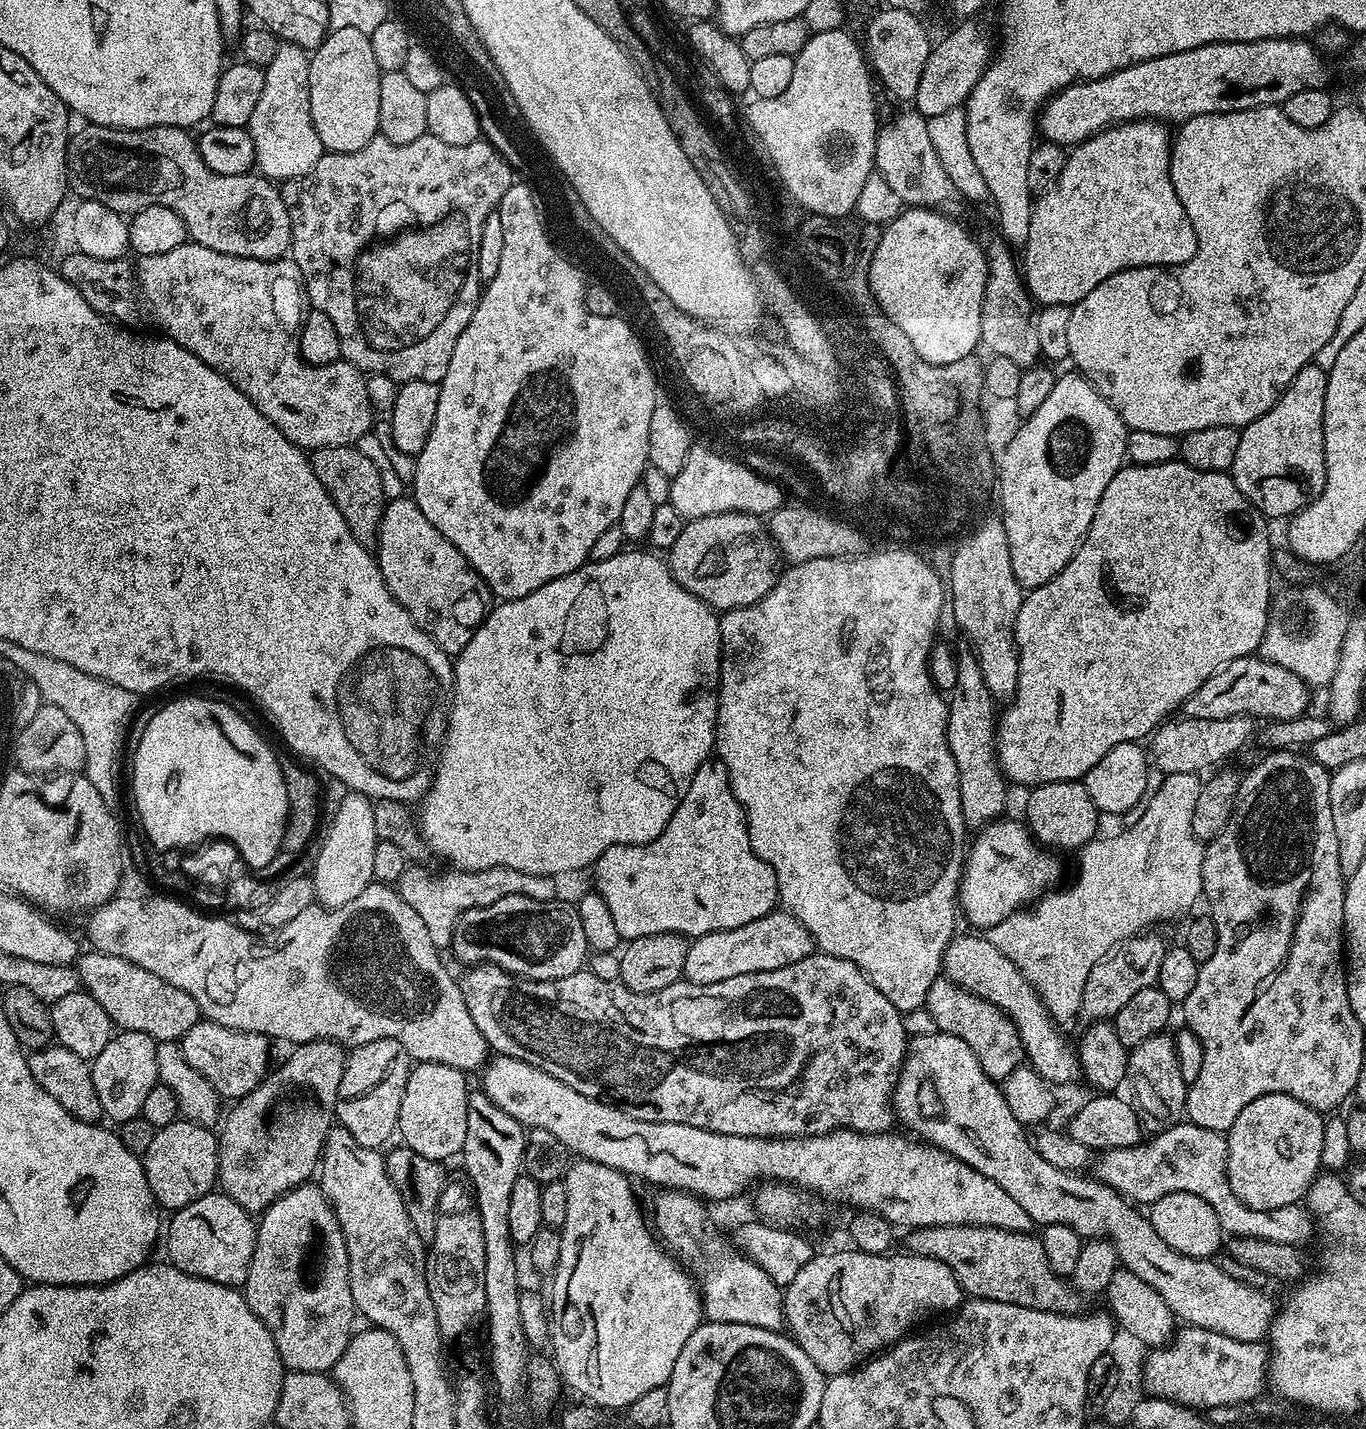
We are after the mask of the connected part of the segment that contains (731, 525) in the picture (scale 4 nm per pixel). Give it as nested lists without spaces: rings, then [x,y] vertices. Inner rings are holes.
[[[723,512],[687,521],[678,542],[667,549],[666,563],[672,577],[713,610],[756,604],[776,585],[782,571],[780,549],[765,521],[745,512]]]

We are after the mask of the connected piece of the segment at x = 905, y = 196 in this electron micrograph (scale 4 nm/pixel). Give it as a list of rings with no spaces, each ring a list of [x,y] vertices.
[[[915,110],[900,112],[888,125],[881,127],[876,134],[876,167],[875,171],[894,190],[894,194],[900,199],[901,205],[913,208],[934,208],[937,210],[947,209],[947,204],[952,199],[957,199],[958,193],[954,183],[942,168],[938,152],[930,142],[930,135],[927,129],[928,121]]]

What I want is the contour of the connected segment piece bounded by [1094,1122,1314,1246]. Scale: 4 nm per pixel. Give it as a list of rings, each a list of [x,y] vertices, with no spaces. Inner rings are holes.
[[[1181,1122],[1149,1140],[1152,1140],[1149,1144],[1141,1142],[1132,1148],[1101,1151],[1094,1164],[1095,1179],[1140,1206],[1151,1206],[1158,1198],[1175,1192],[1198,1194],[1198,1198],[1210,1202],[1214,1214],[1218,1214],[1221,1233],[1229,1237],[1262,1238],[1266,1242],[1304,1246],[1314,1234],[1312,1213],[1307,1207],[1291,1204],[1278,1210],[1254,1210],[1241,1202],[1238,1194],[1230,1190],[1230,1178],[1226,1174],[1228,1142],[1221,1133]]]

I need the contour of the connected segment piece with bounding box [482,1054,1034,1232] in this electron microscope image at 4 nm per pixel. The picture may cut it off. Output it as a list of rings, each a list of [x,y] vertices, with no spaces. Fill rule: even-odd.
[[[493,1055],[485,1063],[482,1075],[482,1090],[490,1098],[490,1102],[506,1110],[506,1114],[523,1124],[525,1129],[550,1130],[550,1134],[559,1138],[562,1146],[566,1146],[573,1157],[616,1168],[629,1178],[641,1176],[646,1183],[657,1184],[655,1187],[660,1190],[690,1192],[705,1201],[713,1202],[712,1200],[728,1200],[731,1196],[746,1191],[748,1187],[751,1189],[757,1182],[779,1182],[794,1184],[825,1201],[841,1200],[844,1204],[854,1204],[855,1209],[877,1212],[897,1229],[959,1224],[977,1224],[983,1228],[1001,1228],[1007,1232],[1032,1232],[1034,1228],[1030,1214],[1026,1214],[1026,1210],[1022,1210],[1022,1206],[1018,1206],[1018,1202],[1014,1202],[1014,1198],[1010,1198],[1010,1194],[1006,1194],[1006,1190],[1002,1190],[1002,1186],[998,1186],[994,1178],[978,1174],[978,1170],[966,1166],[966,1162],[954,1158],[946,1150],[907,1135],[895,1136],[895,1131],[892,1130],[855,1132],[849,1128],[839,1128],[833,1132],[821,1132],[818,1136],[787,1138],[718,1134],[678,1122],[642,1122],[638,1118],[630,1118],[623,1107],[607,1100],[595,1100],[586,1094],[578,1094],[578,1090],[566,1086],[566,1082],[558,1082],[558,1078],[546,1074],[546,1070],[538,1070],[538,1066],[530,1066],[530,1062],[522,1062],[518,1058]]]

